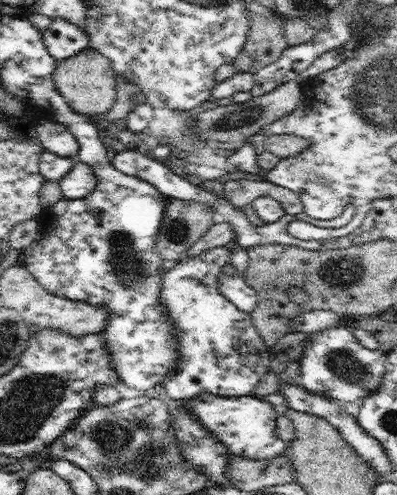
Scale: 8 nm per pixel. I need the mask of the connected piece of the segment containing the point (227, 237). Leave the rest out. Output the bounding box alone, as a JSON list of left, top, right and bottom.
[185,214,236,257]

